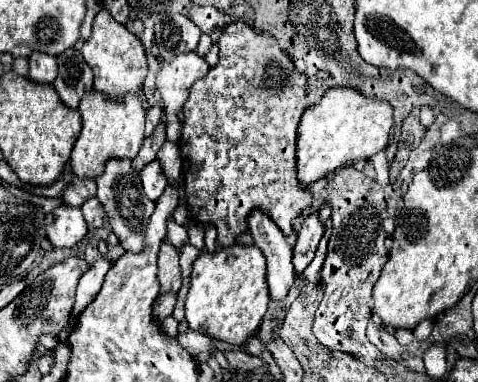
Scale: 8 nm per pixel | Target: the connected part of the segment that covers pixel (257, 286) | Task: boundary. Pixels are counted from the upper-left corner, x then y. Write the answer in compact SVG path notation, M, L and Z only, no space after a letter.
M230 245L214 253L200 253L192 263L192 283L186 299L186 321L192 331L206 333L212 339L226 341L230 345L244 345L256 331L268 307L268 283L266 283L266 261L256 245Z

